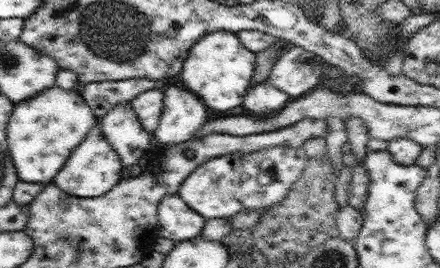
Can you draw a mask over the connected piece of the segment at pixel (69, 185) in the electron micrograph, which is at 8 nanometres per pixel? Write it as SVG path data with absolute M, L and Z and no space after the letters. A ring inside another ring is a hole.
M99 122L89 131L85 140L73 150L65 166L55 176L55 184L63 192L81 198L95 198L107 194L121 180L123 165L116 150L107 142L101 132Z

